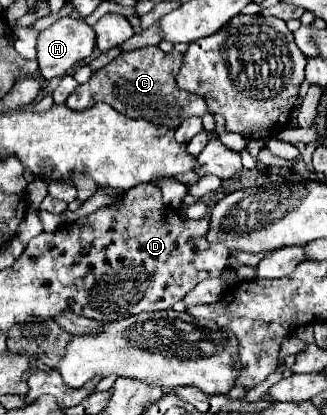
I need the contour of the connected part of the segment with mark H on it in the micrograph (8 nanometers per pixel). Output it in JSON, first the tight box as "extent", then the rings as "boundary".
{"extent":[37,16,95,80],"boundary":[[[65,16],[65,18],[57,20],[53,26],[39,32],[39,38],[37,38],[39,72],[41,72],[41,76],[45,80],[51,80],[55,76],[65,76],[77,62],[89,58],[93,48],[95,48],[95,32],[93,32],[93,28],[83,18]]]}

